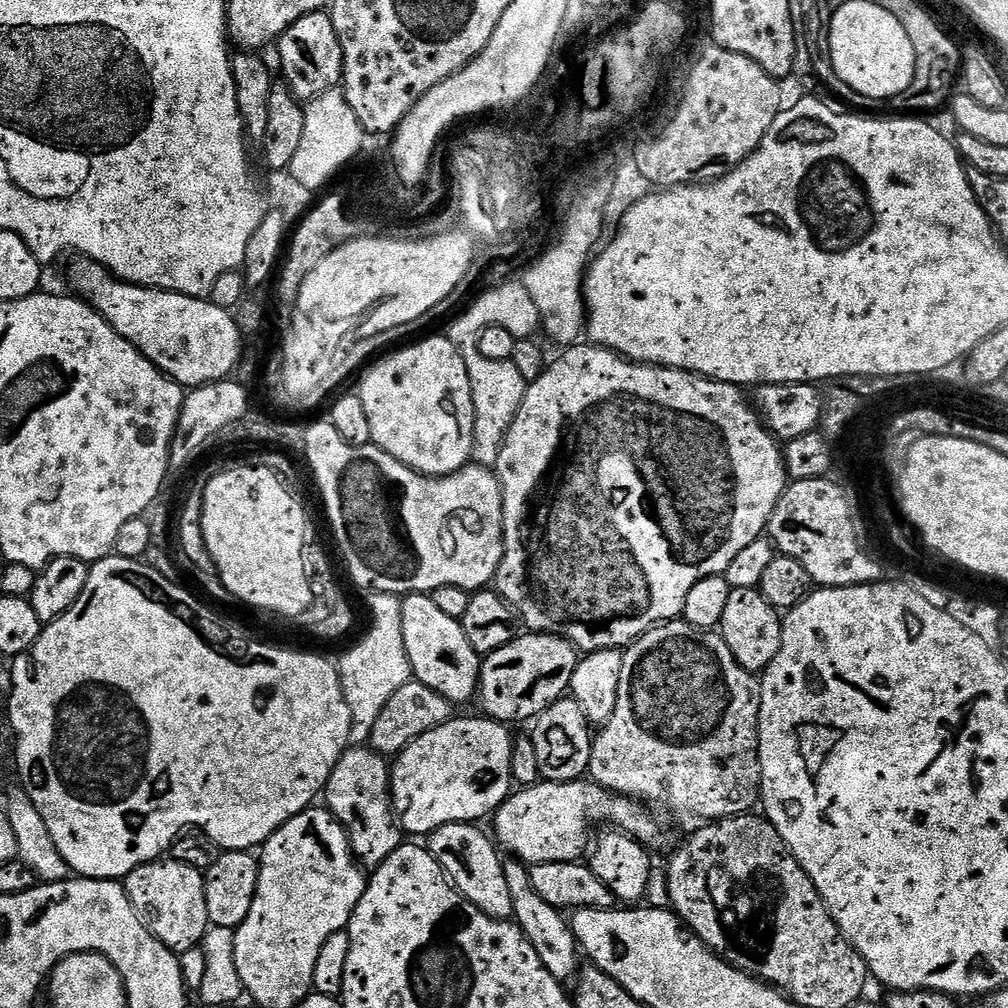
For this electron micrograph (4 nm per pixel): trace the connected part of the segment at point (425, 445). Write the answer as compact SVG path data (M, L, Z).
M429 335L377 359L363 373L364 381L358 388L358 394L362 398L362 406L366 406L366 418L370 421L375 447L424 476L449 476L472 460L474 402L462 354L458 354L456 347L443 335L436 335Z

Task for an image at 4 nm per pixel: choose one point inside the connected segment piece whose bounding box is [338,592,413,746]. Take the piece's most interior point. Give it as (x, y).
(374, 670)

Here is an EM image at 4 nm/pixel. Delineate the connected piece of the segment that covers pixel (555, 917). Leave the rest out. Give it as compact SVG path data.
M508 858L504 860L504 873L506 887L510 890L510 899L514 902L512 920L520 927L522 934L526 934L530 946L538 950L538 958L542 958L542 966L550 970L552 977L561 982L571 981L577 975L582 956L578 951L576 935L572 933L571 923L566 919L565 913L542 902L538 890L534 890L529 865L522 863L521 860Z

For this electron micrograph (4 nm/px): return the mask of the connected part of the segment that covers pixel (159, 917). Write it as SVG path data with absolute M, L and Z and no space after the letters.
M161 858L138 866L124 877L122 883L144 927L170 951L179 954L203 941L210 927L206 914L204 873L194 870L194 866L182 866L182 862L177 860Z

